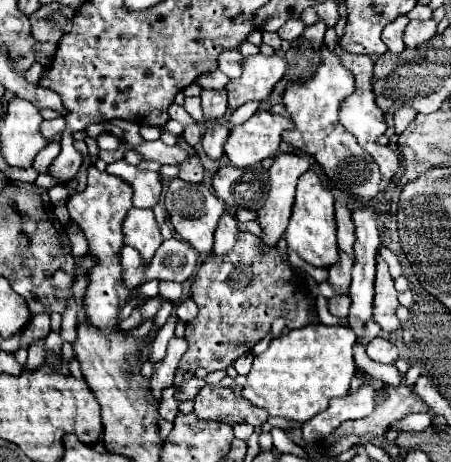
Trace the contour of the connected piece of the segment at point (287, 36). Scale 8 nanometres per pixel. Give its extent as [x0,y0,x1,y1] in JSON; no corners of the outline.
[277,19,305,41]

